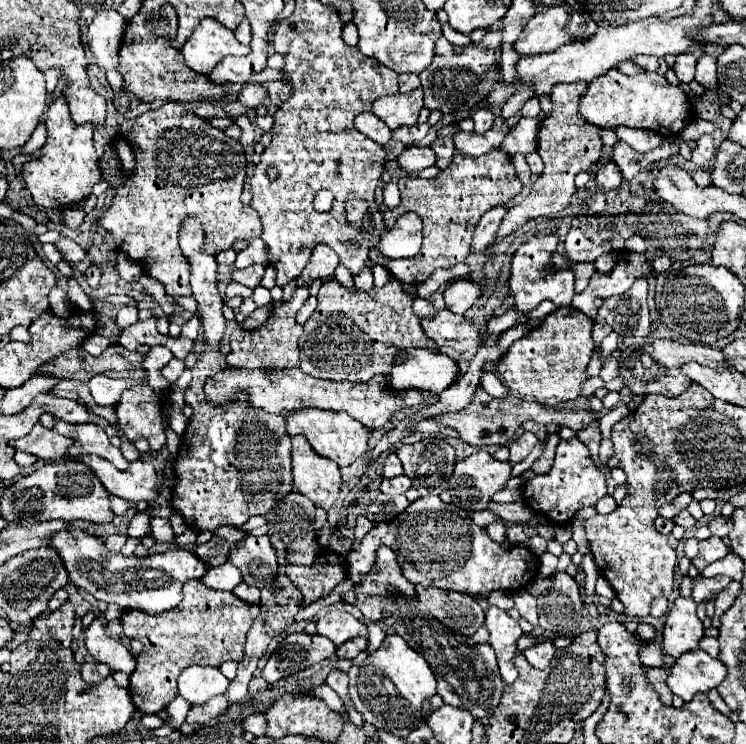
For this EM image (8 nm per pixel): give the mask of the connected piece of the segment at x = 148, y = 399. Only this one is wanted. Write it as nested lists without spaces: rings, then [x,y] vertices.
[[[151,385],[127,389],[121,395],[115,411],[129,441],[147,439],[153,451],[161,451],[161,447],[167,445],[163,409]]]

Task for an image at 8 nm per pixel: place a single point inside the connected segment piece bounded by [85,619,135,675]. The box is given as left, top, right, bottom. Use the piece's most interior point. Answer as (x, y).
(105, 649)

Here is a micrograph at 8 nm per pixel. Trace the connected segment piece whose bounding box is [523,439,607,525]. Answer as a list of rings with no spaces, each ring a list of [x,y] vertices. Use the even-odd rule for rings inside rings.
[[[579,439],[559,441],[555,449],[555,463],[549,473],[537,475],[525,483],[523,499],[539,515],[551,519],[551,523],[569,523],[581,507],[593,507],[601,497],[607,495],[607,483],[603,473],[595,467],[589,449]]]

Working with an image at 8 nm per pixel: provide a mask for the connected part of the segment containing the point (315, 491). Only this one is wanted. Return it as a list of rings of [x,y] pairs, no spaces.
[[[309,445],[293,449],[293,485],[295,491],[309,497],[325,511],[337,501],[341,489],[341,473],[337,463],[323,459]]]

